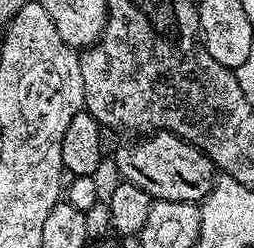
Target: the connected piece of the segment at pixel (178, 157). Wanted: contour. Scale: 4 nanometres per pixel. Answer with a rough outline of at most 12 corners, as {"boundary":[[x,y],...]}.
{"boundary":[[155,131],[114,155],[151,200],[201,204],[216,168],[199,147]]}

